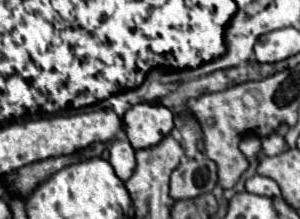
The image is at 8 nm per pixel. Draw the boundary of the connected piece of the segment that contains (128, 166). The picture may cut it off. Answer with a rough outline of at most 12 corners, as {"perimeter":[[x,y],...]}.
{"perimeter":[[124,129],[110,142],[110,163],[122,181],[136,167]]}

